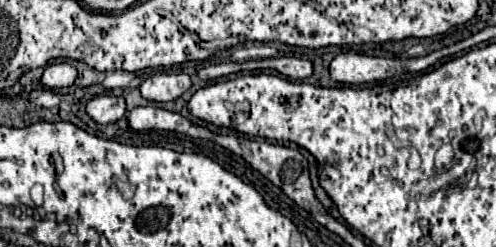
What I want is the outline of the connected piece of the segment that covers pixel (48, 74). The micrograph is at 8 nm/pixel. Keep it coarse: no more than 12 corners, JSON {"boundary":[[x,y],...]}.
{"boundary":[[52,63],[42,83],[50,89],[70,87],[78,77],[70,63]]}

